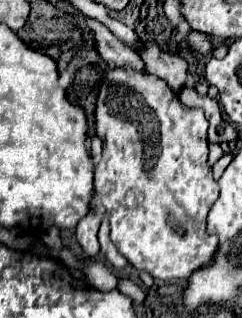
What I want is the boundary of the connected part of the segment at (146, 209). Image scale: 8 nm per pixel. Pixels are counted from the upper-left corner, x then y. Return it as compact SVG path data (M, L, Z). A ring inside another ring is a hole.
M118 67L110 73L106 73L102 85L100 85L100 93L98 93L98 101L96 101L96 135L102 137L104 143L104 151L100 161L96 163L94 169L94 187L100 195L100 203L108 209L110 213L110 239L112 243L118 247L118 251L138 269L146 269L150 271L154 277L158 279L188 279L192 271L196 271L200 265L206 265L218 245L216 237L208 237L206 235L206 215L212 207L212 203L218 197L218 185L212 177L210 167L206 165L208 159L208 139L206 139L206 129L208 129L208 121L204 117L204 113L200 109L188 109L180 103L178 95L172 93L172 89L168 89L168 85L164 81L160 81L158 77L146 77L140 73L132 73L132 69L128 67Z

